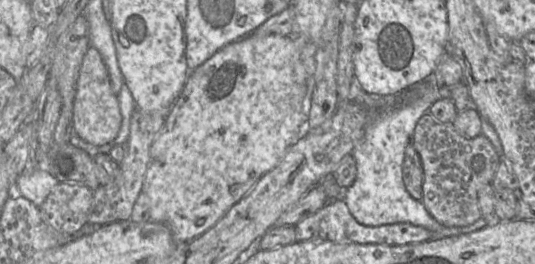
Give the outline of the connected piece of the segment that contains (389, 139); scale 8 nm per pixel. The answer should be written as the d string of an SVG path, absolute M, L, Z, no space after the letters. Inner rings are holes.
M432 77L400 94L400 104L384 109L371 117L369 124L358 140L352 154L356 161L357 175L354 183L344 190L343 200L350 213L360 224L381 226L405 223L426 228L440 238L458 236L481 230L487 226L487 220L479 218L464 227L446 227L438 223L427 211L424 204L414 199L406 190L403 181L403 162L407 146L412 143L412 136L419 119L433 103L443 99Z

